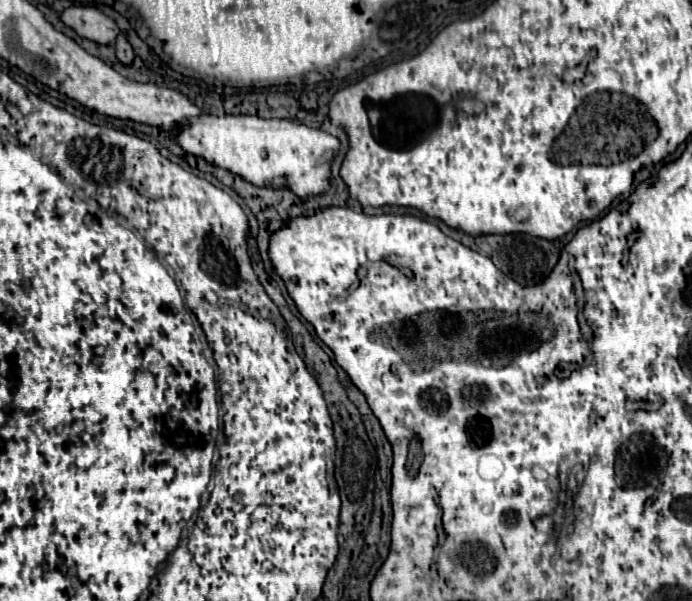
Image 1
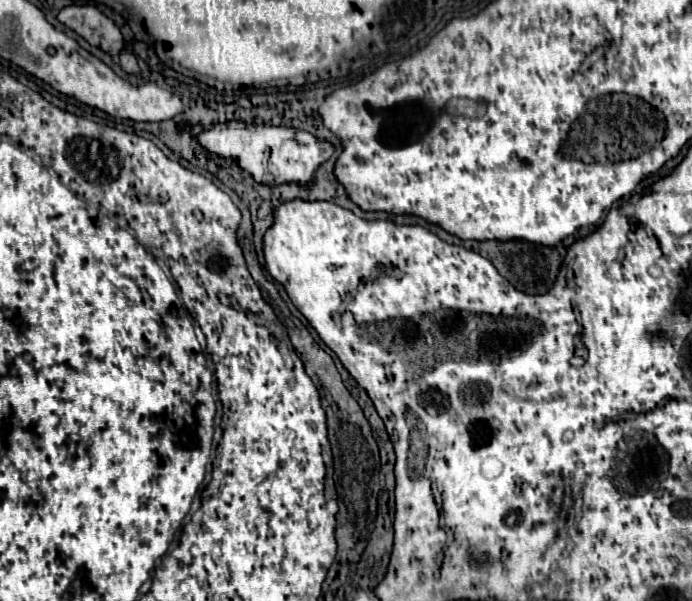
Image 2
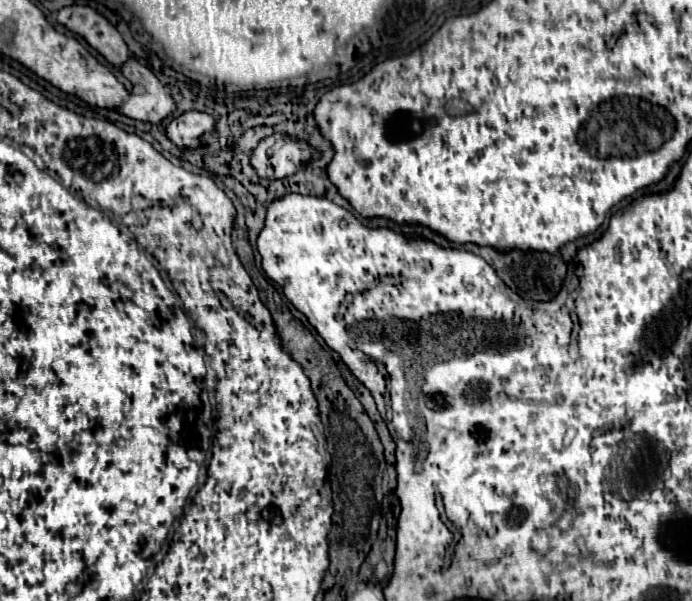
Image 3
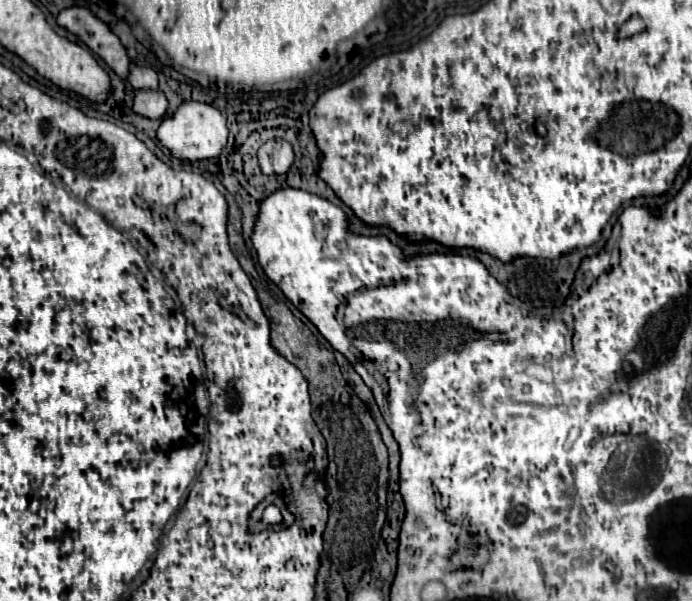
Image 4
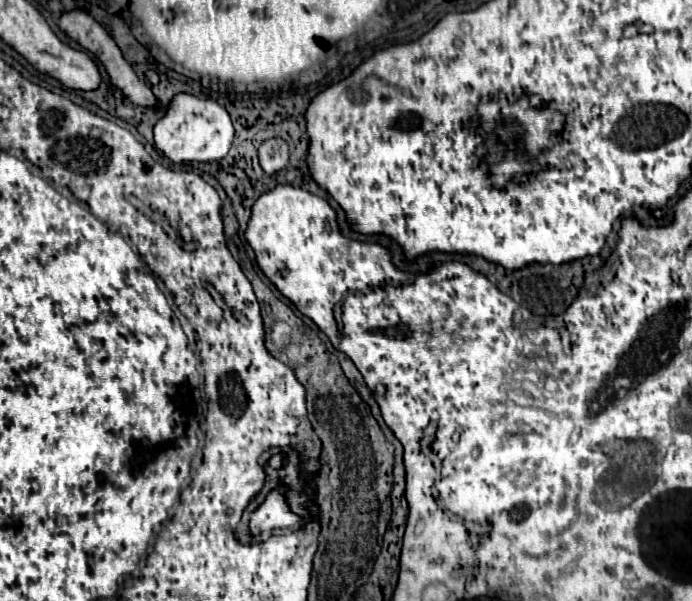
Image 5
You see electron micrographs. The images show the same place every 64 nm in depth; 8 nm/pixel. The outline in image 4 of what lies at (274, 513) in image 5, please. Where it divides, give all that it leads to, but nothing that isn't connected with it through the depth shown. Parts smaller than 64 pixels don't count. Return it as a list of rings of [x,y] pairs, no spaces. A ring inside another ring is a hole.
[[[266,506],[262,512],[262,520],[266,524],[282,524],[282,512],[276,506]]]

